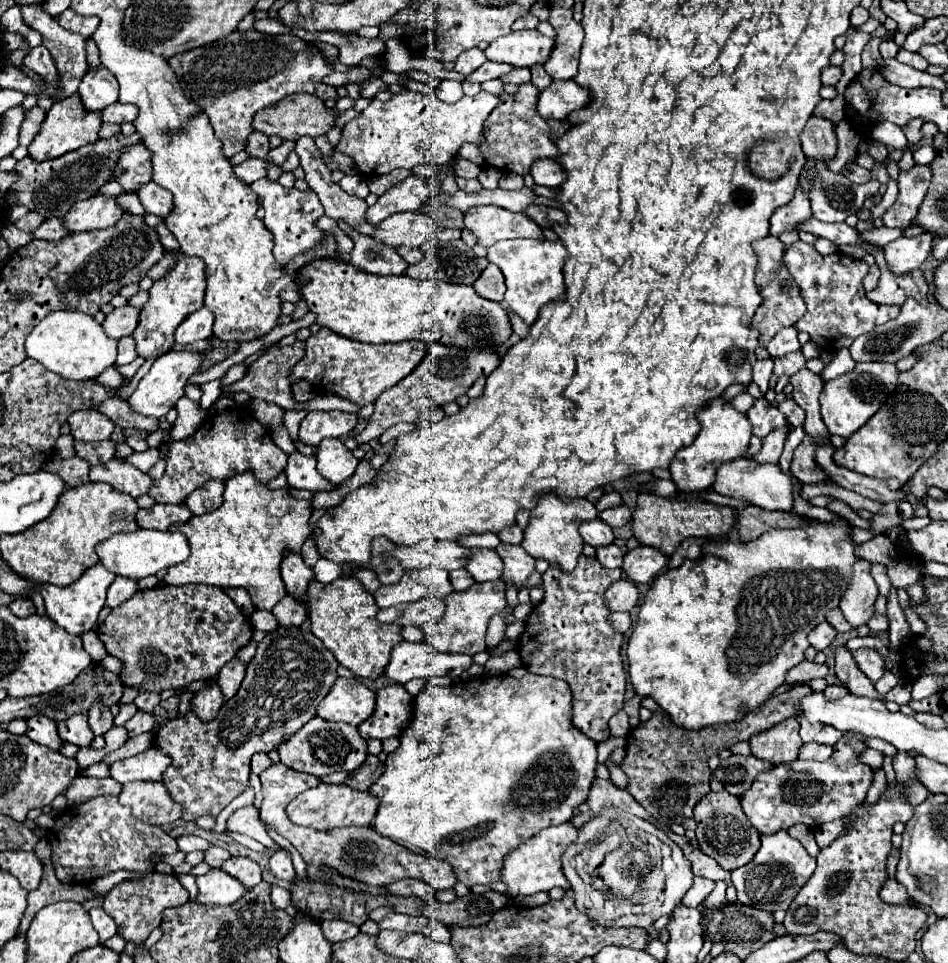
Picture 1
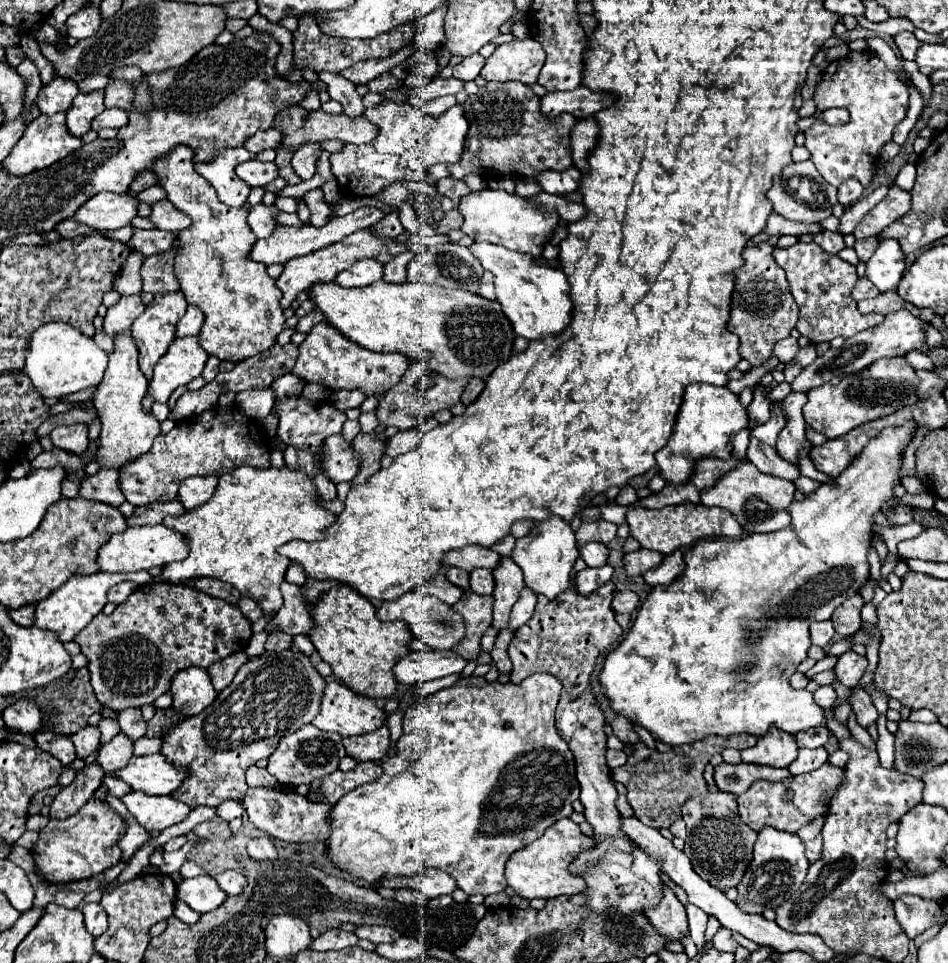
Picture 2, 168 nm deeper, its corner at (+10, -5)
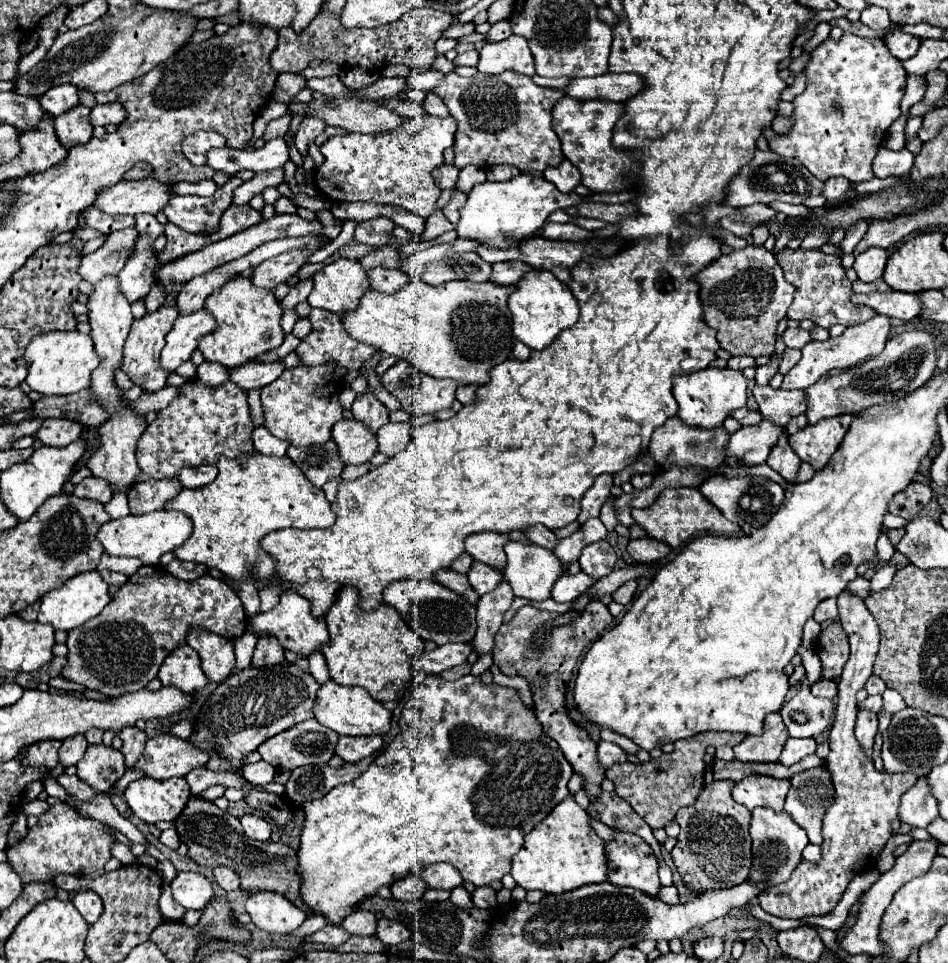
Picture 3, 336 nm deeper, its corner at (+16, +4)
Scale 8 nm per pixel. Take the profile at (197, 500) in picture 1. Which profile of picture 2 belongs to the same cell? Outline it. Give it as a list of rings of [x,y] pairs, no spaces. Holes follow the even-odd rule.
[[[208,475],[208,477],[190,477],[180,485],[180,493],[178,499],[182,501],[182,505],[190,511],[196,509],[198,505],[206,503],[212,493],[216,491],[218,485],[218,477],[216,475]]]

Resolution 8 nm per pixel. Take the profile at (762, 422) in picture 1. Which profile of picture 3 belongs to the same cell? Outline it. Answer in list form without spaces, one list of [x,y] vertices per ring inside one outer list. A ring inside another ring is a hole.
[[[772,356],[770,364],[758,366],[756,368],[756,386],[766,386],[772,380],[772,376],[778,372],[778,364],[780,364],[780,358]]]

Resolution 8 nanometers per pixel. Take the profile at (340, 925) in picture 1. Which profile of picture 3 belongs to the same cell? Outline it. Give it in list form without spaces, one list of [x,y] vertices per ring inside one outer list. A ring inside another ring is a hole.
[[[328,924],[326,928],[322,928],[322,930],[306,936],[304,940],[306,942],[322,942],[322,944],[334,944],[334,946],[338,946],[338,944],[344,944],[348,938],[350,938],[350,934],[344,932],[344,928],[340,928],[336,924]]]

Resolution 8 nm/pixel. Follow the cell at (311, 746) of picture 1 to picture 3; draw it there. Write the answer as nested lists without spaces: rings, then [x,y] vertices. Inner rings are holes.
[[[312,718],[312,720],[304,720],[304,722],[296,724],[294,728],[284,730],[284,732],[276,734],[274,738],[266,740],[264,744],[258,746],[258,752],[262,754],[262,760],[272,764],[276,770],[294,770],[300,766],[328,762],[334,754],[336,744],[338,744],[338,734]]]

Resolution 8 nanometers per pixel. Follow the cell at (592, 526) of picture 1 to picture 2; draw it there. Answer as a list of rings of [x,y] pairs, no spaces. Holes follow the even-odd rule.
[[[586,543],[580,549],[580,557],[588,567],[602,567],[608,563],[608,547],[604,543]]]

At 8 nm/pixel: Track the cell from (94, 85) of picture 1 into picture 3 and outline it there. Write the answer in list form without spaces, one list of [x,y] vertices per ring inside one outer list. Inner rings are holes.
[[[78,104],[76,108],[70,108],[68,112],[64,112],[64,116],[54,118],[56,136],[64,148],[72,148],[90,140],[92,124],[88,122],[88,114],[90,114],[90,108],[84,104]]]

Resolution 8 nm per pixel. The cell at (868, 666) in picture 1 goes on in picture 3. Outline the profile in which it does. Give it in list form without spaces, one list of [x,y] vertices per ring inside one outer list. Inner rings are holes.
[[[840,622],[828,624],[826,630],[820,632],[820,640],[816,644],[816,652],[822,660],[822,676],[836,680],[850,658],[848,636]]]

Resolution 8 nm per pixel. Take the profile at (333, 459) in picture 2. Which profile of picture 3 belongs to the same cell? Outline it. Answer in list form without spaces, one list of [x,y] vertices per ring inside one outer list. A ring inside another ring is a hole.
[[[340,420],[332,426],[332,440],[344,464],[364,464],[378,450],[376,436],[356,420]]]

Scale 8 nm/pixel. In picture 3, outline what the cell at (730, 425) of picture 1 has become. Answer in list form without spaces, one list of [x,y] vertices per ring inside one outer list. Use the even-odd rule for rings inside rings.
[[[706,368],[706,370],[692,372],[692,374],[674,376],[672,380],[674,380],[674,398],[678,402],[676,416],[688,426],[714,430],[734,410],[738,410],[746,404],[746,378],[738,370]]]

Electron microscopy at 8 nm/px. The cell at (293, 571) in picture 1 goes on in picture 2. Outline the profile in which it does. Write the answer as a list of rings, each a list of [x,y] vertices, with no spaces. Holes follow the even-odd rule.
[[[284,581],[280,591],[284,597],[284,605],[272,617],[272,621],[266,625],[266,633],[282,631],[282,633],[288,633],[290,637],[310,635],[310,631],[314,629],[314,619],[312,619],[310,607],[306,605],[306,601],[300,593],[300,587]]]

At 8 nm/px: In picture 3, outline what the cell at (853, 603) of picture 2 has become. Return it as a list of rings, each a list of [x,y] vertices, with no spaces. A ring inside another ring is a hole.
[[[860,576],[860,578],[852,580],[852,582],[846,586],[846,590],[852,592],[852,594],[856,594],[856,596],[860,596],[860,598],[866,598],[866,596],[868,596],[868,586],[870,586],[870,582]]]

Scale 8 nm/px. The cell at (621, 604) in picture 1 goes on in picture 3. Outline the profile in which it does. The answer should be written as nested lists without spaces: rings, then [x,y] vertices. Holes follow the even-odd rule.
[[[630,580],[630,582],[626,582],[624,586],[620,586],[612,596],[614,596],[614,602],[618,602],[618,604],[630,604],[632,602],[632,596],[634,596],[634,592],[636,592],[636,580]]]

